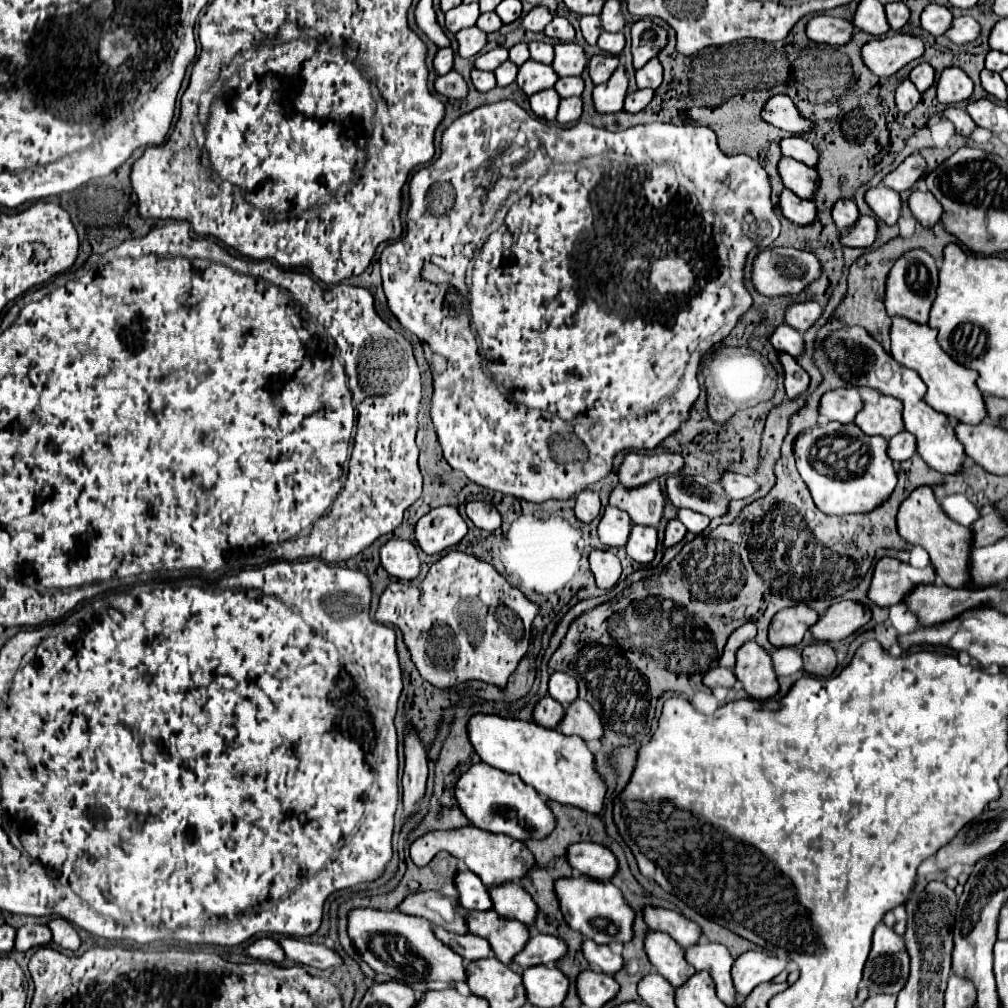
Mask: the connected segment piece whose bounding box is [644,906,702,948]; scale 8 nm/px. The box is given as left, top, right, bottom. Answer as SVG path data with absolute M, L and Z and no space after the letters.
M646 906L644 916L646 916L646 924L648 924L652 930L670 934L682 948L694 946L694 944L698 944L700 938L702 938L702 928L700 928L696 922L684 918L684 916L678 914L678 912Z

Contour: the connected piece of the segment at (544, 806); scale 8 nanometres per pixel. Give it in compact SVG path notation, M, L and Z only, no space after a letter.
M474 764L464 772L456 786L456 800L466 818L476 826L492 834L508 834L522 842L542 840L546 834L554 832L554 814L546 802L532 786L524 784L518 776L506 774L490 764Z

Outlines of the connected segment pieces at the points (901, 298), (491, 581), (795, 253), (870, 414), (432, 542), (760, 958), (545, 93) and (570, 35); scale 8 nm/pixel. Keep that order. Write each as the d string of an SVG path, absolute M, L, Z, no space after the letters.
M910 250L890 270L888 284L886 284L886 310L888 314L902 316L916 324L928 324L928 312L936 298L938 288L938 266L930 254L924 250Z
M448 552L442 560L432 564L426 580L418 586L392 582L380 596L376 620L386 626L396 626L404 634L404 642L412 654L420 676L440 690L454 688L462 682L480 680L506 688L510 674L518 668L520 660L528 652L532 622L538 616L540 606L530 602L518 588L512 588L492 564L468 556L464 552Z
M768 248L758 254L754 262L754 276L752 282L764 296L792 296L804 292L814 280L822 276L820 260L812 252L802 252L796 248Z
M880 396L878 404L866 402L854 422L862 428L864 434L890 440L894 434L900 434L904 430L902 402L894 396Z
M454 506L434 508L416 524L416 538L426 554L438 554L458 544L466 532L468 526Z
M744 952L740 958L736 958L732 966L734 986L740 996L748 996L750 990L754 990L754 986L762 982L770 982L786 966L788 966L788 960L782 960L764 952Z
M554 88L536 92L530 96L530 106L532 112L544 120L544 122L554 122L556 120L556 112L558 112L558 104L560 104L560 96Z
M554 16L554 20L546 26L544 34L548 38L554 38L554 40L564 40L564 42L570 42L574 40L574 26L562 18L562 16Z

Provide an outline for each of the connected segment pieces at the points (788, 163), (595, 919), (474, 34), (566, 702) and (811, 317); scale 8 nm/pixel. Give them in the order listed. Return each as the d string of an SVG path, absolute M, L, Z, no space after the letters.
M782 158L778 164L784 186L792 190L802 200L814 200L814 190L818 190L818 172L792 158Z
M590 876L562 878L556 882L556 894L560 900L562 914L570 928L594 940L596 944L626 944L630 942L630 938L634 938L632 924L636 912L622 896L622 890L616 888L612 882L600 882Z
M476 26L474 28L464 28L456 34L456 40L458 40L458 50L460 50L460 56L462 58L474 58L484 46L486 46L486 32L478 30Z
M554 672L548 682L548 692L554 700L562 702L562 706L566 708L570 706L570 702L578 698L578 682L564 672Z
M802 302L794 304L786 310L786 324L794 326L798 332L806 332L814 326L814 322L822 316L822 306L818 302Z

